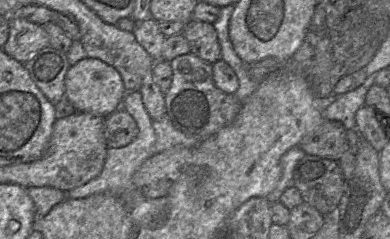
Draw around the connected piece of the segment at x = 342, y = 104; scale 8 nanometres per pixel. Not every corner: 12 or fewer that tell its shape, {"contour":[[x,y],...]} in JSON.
{"contour":[[373,77],[356,89],[324,102],[324,120],[356,129]]}

